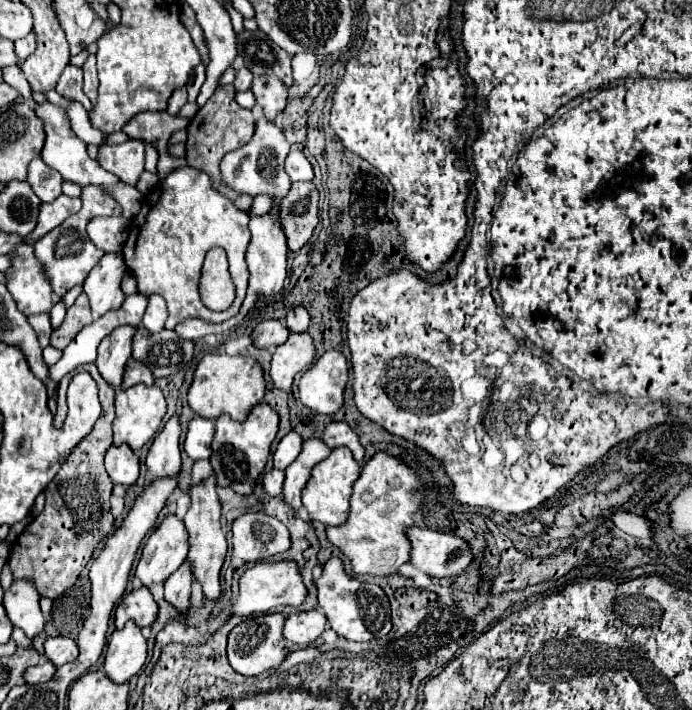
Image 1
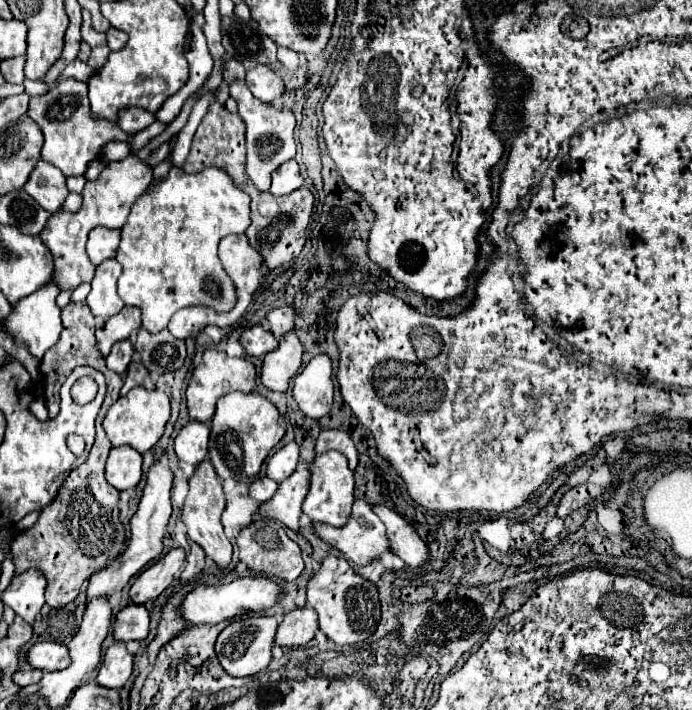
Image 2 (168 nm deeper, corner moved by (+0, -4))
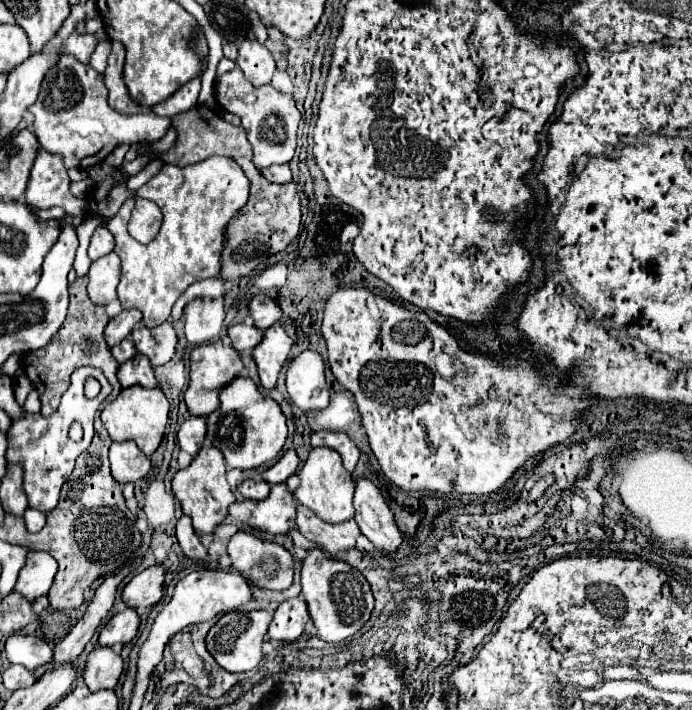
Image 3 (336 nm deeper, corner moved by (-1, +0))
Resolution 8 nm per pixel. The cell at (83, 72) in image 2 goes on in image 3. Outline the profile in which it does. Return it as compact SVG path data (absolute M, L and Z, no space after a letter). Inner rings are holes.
M73 30L69 34L65 50L69 54L73 54L77 60L81 60L83 64L87 64L91 54L93 54L93 50L95 50L95 46L97 46L97 36L93 36L93 34L79 34L77 30Z

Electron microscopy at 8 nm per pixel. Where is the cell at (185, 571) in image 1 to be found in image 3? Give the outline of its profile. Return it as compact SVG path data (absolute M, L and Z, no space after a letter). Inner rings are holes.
M181 516L177 520L177 540L179 540L179 546L183 548L185 556L189 556L193 560L203 560L207 556L207 548L197 538L197 534L191 526L191 518Z

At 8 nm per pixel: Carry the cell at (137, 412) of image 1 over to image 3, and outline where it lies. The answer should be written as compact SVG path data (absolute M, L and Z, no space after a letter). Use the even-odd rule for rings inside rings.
M129 386L121 390L119 396L109 406L105 406L105 410L101 412L101 420L113 442L133 440L147 456L151 456L163 440L169 420L169 402L159 386L157 388Z

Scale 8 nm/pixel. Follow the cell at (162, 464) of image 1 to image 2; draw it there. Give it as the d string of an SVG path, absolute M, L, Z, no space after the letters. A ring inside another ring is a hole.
M154 462L148 470L148 476L146 476L146 486L144 486L144 494L142 494L142 500L138 504L138 512L132 516L130 520L130 540L128 540L128 546L126 550L116 558L112 560L106 568L94 572L88 580L88 598L90 596L112 596L114 592L120 592L128 580L138 574L148 562L156 560L160 554L162 554L162 538L166 534L166 524L168 524L168 518L172 514L172 506L170 506L170 492L172 492L172 482L174 482L174 472L170 470L168 464L164 462Z

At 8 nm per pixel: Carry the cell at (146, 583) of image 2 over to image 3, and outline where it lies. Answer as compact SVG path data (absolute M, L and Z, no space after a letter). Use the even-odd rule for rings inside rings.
M151 566L141 574L133 576L121 592L121 600L129 608L149 608L155 606L163 596L165 570L161 566Z

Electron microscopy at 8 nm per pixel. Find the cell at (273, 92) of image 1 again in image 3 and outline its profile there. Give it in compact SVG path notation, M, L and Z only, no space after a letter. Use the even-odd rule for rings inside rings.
M241 42L237 66L243 70L245 78L253 86L263 86L271 82L275 72L275 60L271 52L259 42Z

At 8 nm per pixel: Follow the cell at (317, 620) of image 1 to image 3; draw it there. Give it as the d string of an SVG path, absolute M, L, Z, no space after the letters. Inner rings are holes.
M297 596L297 598L285 600L273 612L273 620L269 624L267 638L293 642L303 634L307 622L309 622L309 612L307 612L307 604L303 602L303 598Z

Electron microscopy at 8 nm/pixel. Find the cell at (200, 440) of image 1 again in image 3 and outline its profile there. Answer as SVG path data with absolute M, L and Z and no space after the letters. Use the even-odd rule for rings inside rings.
M189 416L179 432L177 432L177 442L179 442L179 448L189 452L191 456L195 456L201 446L203 446L203 438L205 438L205 418L201 416Z

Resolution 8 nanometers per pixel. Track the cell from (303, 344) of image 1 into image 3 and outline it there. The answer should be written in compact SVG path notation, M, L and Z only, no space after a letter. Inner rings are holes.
M275 322L271 330L263 332L263 340L253 350L253 360L257 362L263 388L275 388L279 372L289 360L291 346L293 346L293 340L285 334L279 322Z

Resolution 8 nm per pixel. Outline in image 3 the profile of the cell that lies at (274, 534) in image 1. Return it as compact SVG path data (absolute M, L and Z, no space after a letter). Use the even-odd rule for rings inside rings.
M237 532L227 544L227 554L231 558L231 568L243 574L251 582L251 586L263 590L287 590L293 582L293 558L277 542L261 540L249 532Z

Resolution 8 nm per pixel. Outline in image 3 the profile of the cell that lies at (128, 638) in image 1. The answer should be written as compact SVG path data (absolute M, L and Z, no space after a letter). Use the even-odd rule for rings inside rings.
M95 646L83 668L83 682L91 692L113 690L123 672L123 660L111 648Z

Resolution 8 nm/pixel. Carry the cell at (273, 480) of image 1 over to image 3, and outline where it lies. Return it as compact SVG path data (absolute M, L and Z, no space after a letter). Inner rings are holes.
M243 480L239 484L239 494L245 498L245 500L263 500L269 496L269 484L267 482L255 482L255 480Z

